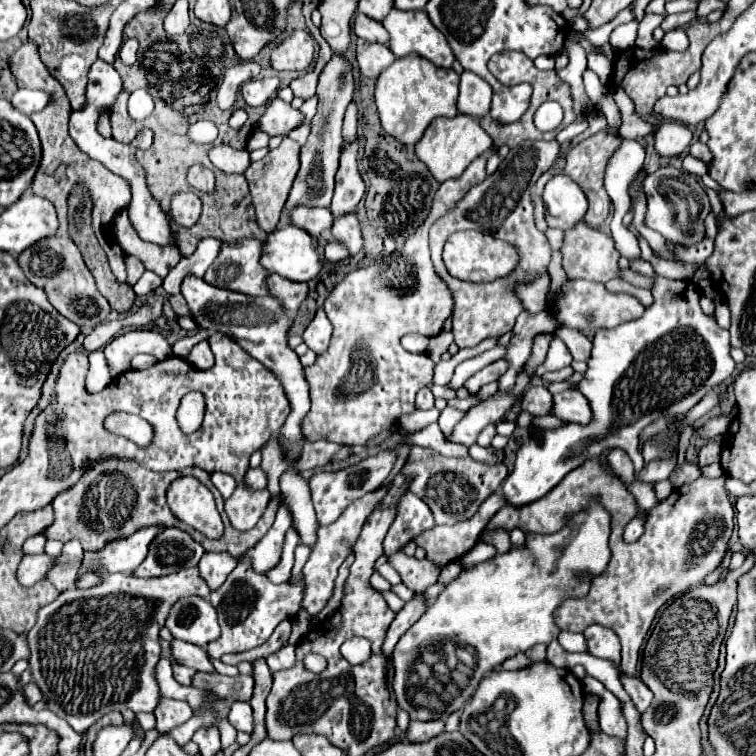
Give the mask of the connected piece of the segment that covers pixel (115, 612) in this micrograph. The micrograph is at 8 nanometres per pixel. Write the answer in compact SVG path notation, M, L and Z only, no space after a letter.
M187 568L161 578L111 574L95 588L73 588L61 592L57 600L49 602L37 612L37 624L29 632L29 664L33 680L47 698L47 708L59 718L67 720L79 734L113 710L153 712L159 704L159 686L155 680L155 666L159 662L159 630L165 626L171 604L183 596L207 598L210 591L207 582L199 574L199 568Z

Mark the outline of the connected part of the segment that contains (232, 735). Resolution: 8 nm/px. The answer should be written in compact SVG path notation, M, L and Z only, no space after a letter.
M227 720L219 722L219 730L221 730L221 746L223 748L231 746L235 742L235 738L237 738L237 730Z

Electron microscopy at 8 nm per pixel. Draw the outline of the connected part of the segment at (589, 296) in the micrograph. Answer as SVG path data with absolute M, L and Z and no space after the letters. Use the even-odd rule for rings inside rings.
M567 280L561 288L561 294L557 296L555 304L555 316L561 322L561 326L577 328L581 332L585 330L599 330L599 328L615 328L617 324L637 320L643 314L643 304L629 294L611 294L605 290L603 284L587 282L587 280ZM587 314L591 314L595 320L587 322Z

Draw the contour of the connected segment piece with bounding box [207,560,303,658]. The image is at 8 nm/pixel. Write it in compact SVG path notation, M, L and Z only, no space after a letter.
M239 560L237 568L229 574L225 584L211 592L209 600L215 604L215 610L219 614L221 624L221 638L213 640L207 646L207 652L211 658L221 658L229 652L245 652L255 646L261 646L277 628L279 622L297 616L301 610L301 598L303 598L303 582L301 584L273 584L267 576L261 576L251 570L251 564L247 560Z

